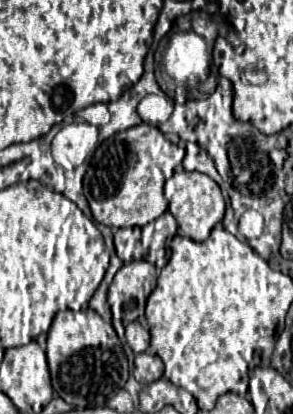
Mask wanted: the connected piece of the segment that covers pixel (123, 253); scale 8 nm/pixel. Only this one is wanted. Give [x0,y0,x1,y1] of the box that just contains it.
[113,228,143,262]

